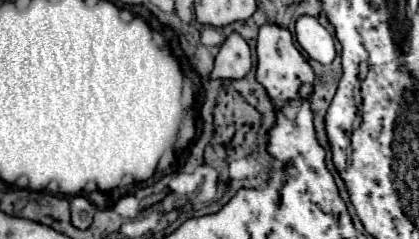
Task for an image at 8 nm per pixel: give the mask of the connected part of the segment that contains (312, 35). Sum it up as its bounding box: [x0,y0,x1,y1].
[296,16,336,64]

